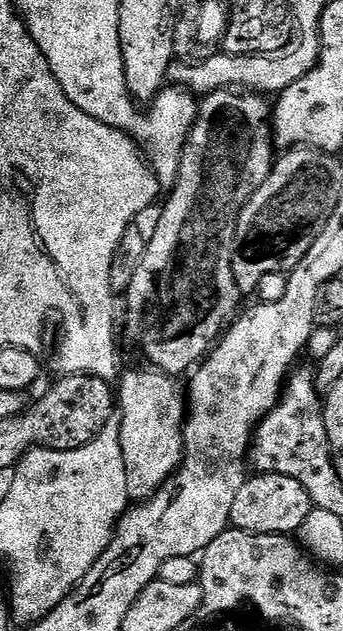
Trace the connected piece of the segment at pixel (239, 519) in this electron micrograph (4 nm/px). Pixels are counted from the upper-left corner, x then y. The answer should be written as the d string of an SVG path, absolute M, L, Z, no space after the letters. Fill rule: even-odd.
M264 472L251 475L244 486L240 486L236 499L232 501L230 523L242 532L253 532L256 536L285 536L297 533L298 527L311 511L308 490L304 490L296 478Z

